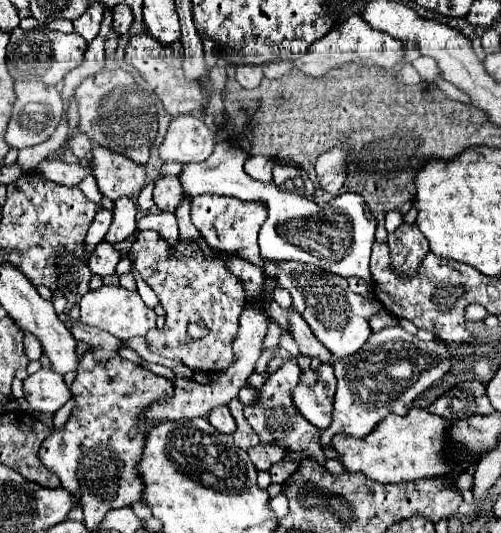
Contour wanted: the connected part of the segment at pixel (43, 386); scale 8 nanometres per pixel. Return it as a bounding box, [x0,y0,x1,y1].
[24,369,70,415]

